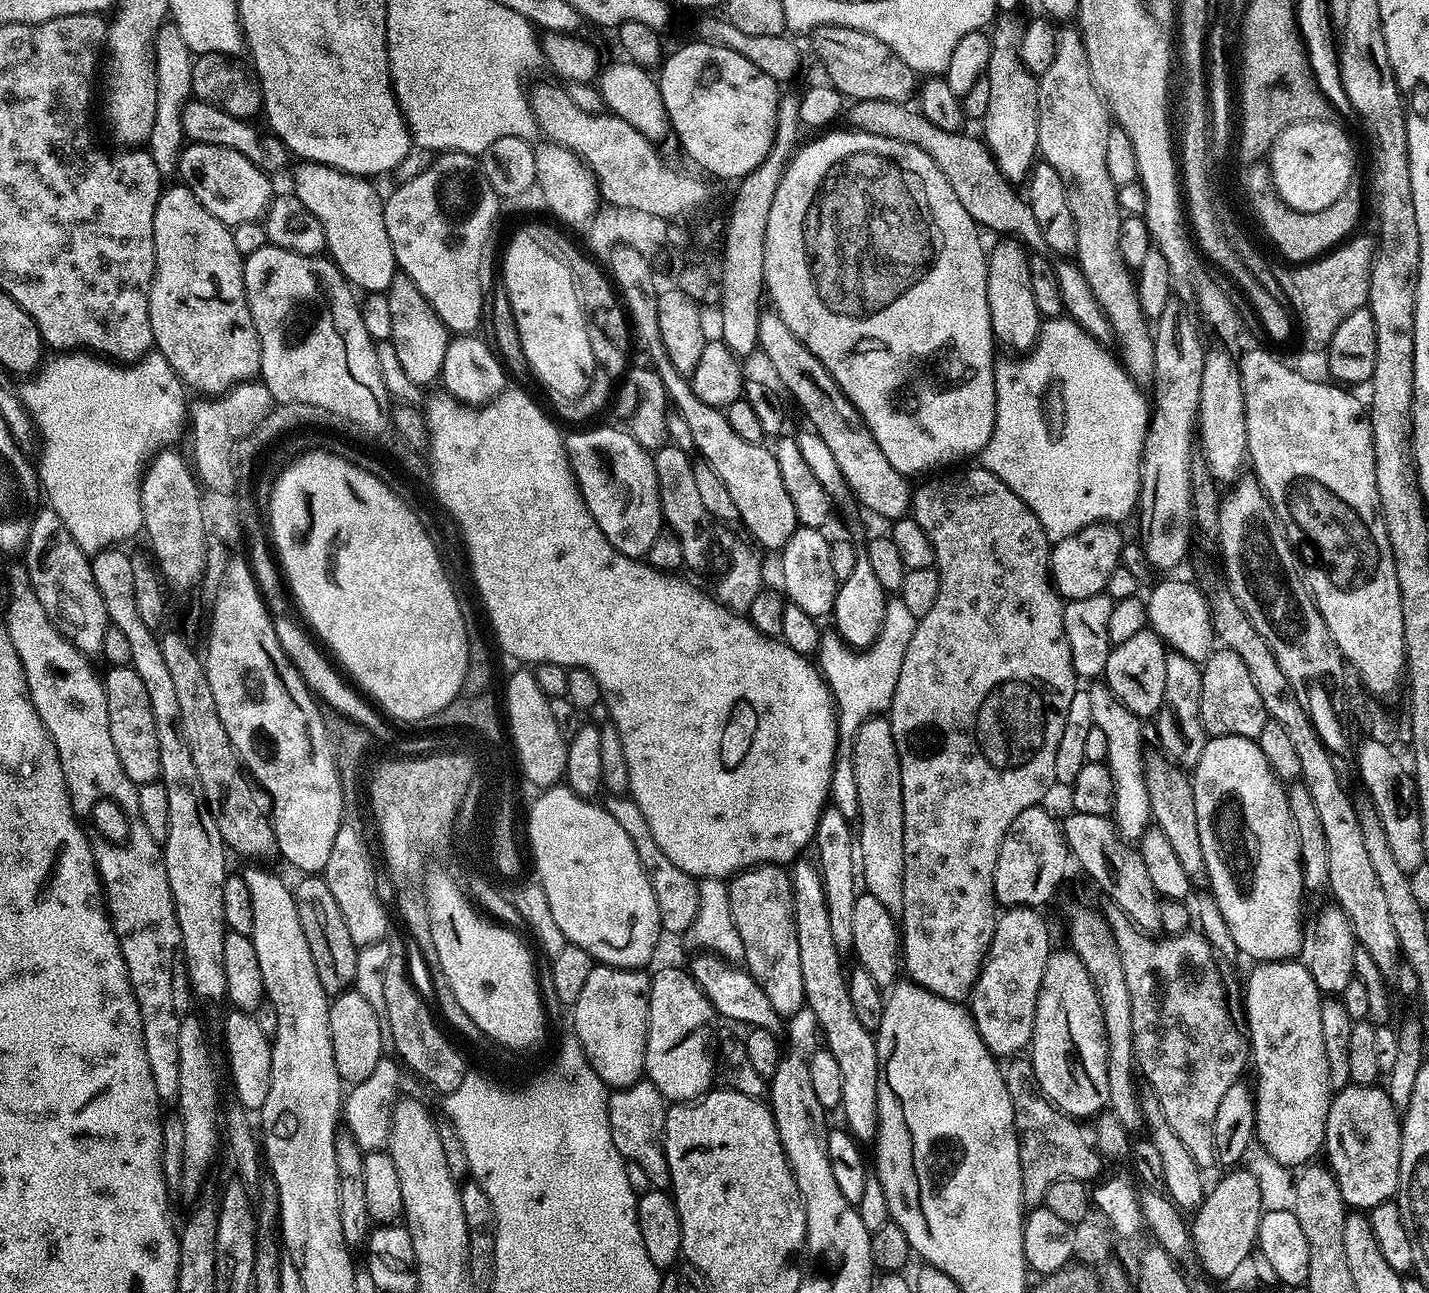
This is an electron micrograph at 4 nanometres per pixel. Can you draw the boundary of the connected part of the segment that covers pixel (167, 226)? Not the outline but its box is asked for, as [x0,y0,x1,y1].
[148,195,260,393]

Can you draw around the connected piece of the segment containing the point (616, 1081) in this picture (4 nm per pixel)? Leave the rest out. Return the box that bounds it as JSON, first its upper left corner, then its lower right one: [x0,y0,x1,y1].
[571,963,652,1089]

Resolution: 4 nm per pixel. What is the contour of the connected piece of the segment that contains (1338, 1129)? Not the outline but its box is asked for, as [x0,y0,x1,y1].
[1323,1083,1402,1210]

